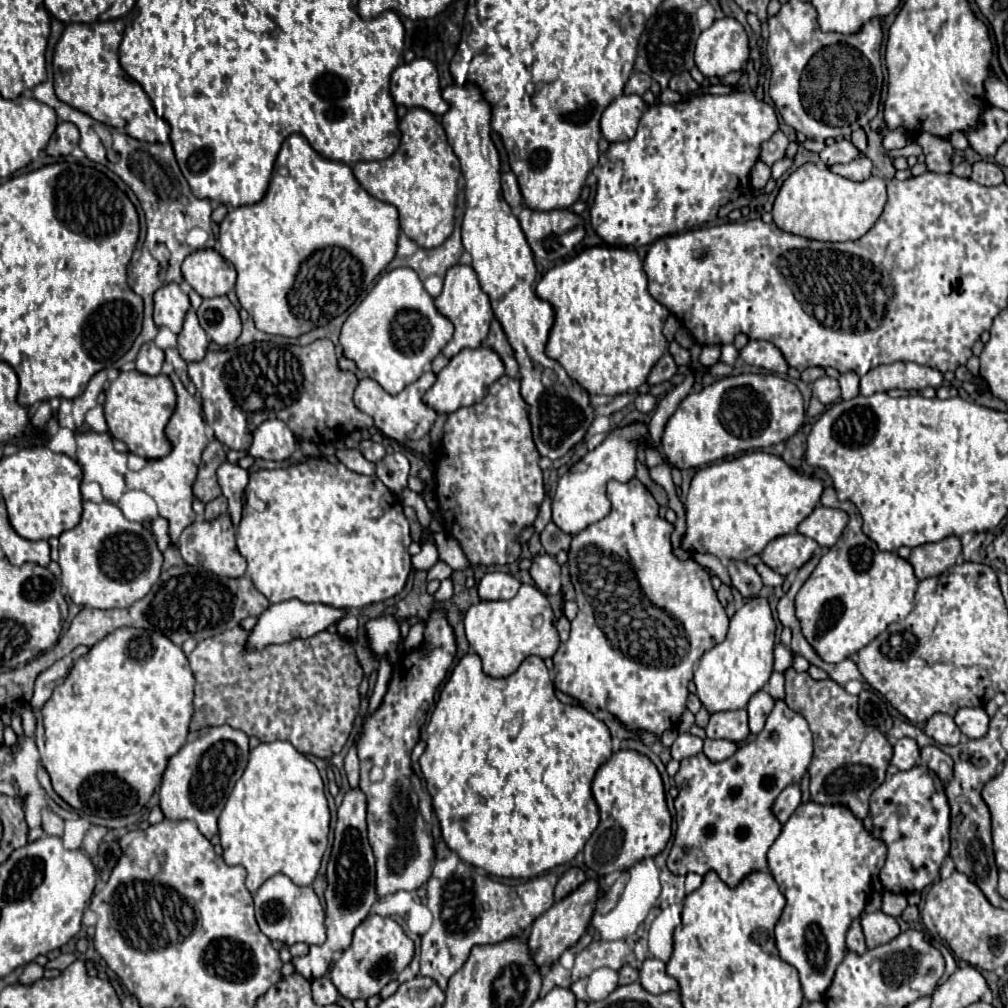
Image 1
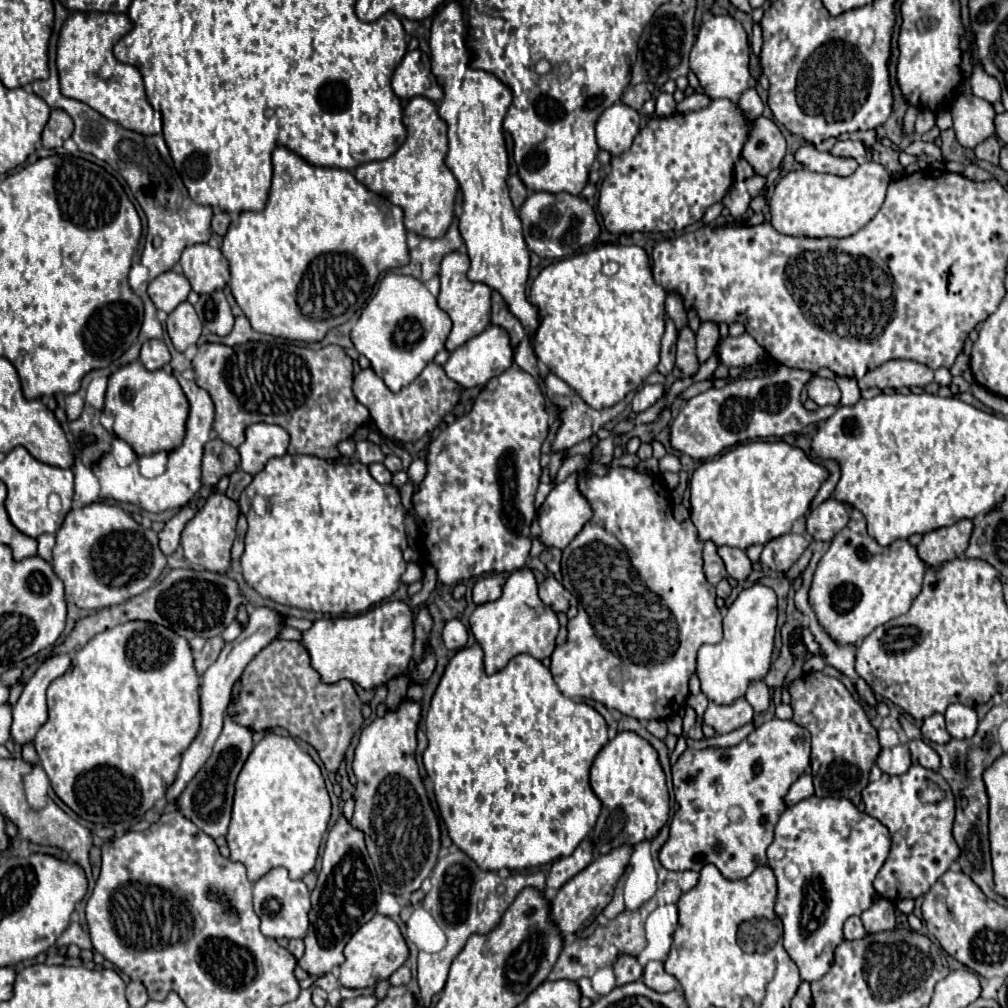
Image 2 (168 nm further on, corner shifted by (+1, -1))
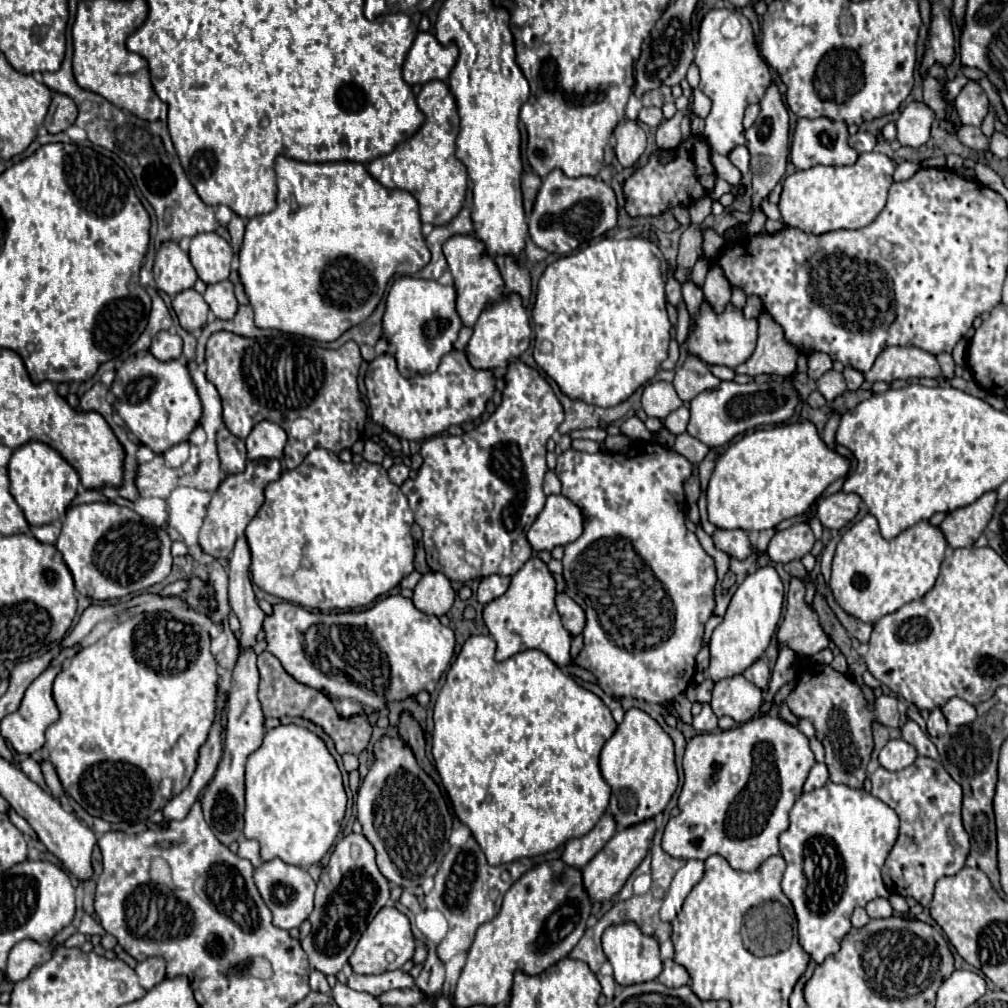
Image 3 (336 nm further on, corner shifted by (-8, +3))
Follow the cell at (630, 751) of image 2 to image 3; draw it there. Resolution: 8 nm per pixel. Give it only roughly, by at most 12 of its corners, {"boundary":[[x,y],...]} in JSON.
{"boundary":[[629,709],[601,751],[619,829],[665,811],[671,737]]}

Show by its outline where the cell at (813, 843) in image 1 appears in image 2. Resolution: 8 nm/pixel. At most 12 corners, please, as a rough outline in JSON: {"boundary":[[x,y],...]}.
{"boundary":[[848,799],[778,819],[784,949],[828,973],[842,925],[874,903],[888,829]]}

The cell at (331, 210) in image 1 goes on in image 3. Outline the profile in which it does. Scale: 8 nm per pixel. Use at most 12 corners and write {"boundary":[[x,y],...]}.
{"boundary":[[279,155],[257,327],[329,343],[429,263],[417,199]]}

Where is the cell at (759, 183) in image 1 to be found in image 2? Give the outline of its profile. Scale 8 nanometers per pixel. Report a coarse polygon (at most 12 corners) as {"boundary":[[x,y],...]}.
{"boundary":[[740,157],[736,161],[734,177],[754,177],[754,169]]}

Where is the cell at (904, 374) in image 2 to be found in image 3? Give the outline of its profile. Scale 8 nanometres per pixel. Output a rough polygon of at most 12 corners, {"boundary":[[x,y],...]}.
{"boundary":[[885,347],[865,373],[869,383],[939,377],[931,353]]}

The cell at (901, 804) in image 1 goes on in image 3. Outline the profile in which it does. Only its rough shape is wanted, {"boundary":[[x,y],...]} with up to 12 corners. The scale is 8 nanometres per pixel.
{"boundary":[[929,757],[879,767],[871,795],[901,819],[889,893],[925,907],[969,853],[961,785]]}

